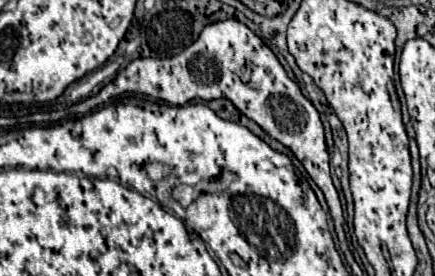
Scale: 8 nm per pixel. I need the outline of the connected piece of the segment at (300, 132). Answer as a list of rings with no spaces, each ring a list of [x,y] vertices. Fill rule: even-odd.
[[[238,20],[208,24],[202,30],[200,38],[180,54],[172,58],[138,58],[130,62],[96,96],[86,98],[65,110],[50,113],[36,112],[25,116],[24,119],[30,124],[56,123],[69,116],[88,114],[102,102],[108,102],[112,97],[117,97],[124,92],[154,96],[176,106],[182,106],[194,98],[230,100],[244,116],[254,120],[266,134],[270,134],[274,140],[278,140],[280,144],[284,144],[294,152],[294,156],[302,162],[310,178],[324,192],[341,251],[350,249],[343,228],[344,216],[340,196],[330,178],[330,166],[328,166],[330,154],[324,140],[324,126],[320,120],[320,112],[300,92],[298,84],[288,78],[276,54],[248,26],[244,26]]]

